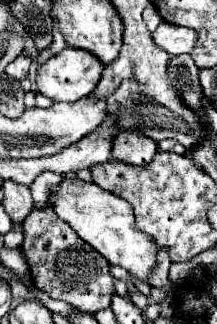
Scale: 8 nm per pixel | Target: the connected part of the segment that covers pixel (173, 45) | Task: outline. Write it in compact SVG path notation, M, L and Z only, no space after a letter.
M161 23L153 33L153 41L169 55L179 55L191 53L199 37L195 35L195 31L191 31L191 27L175 27L169 23Z

